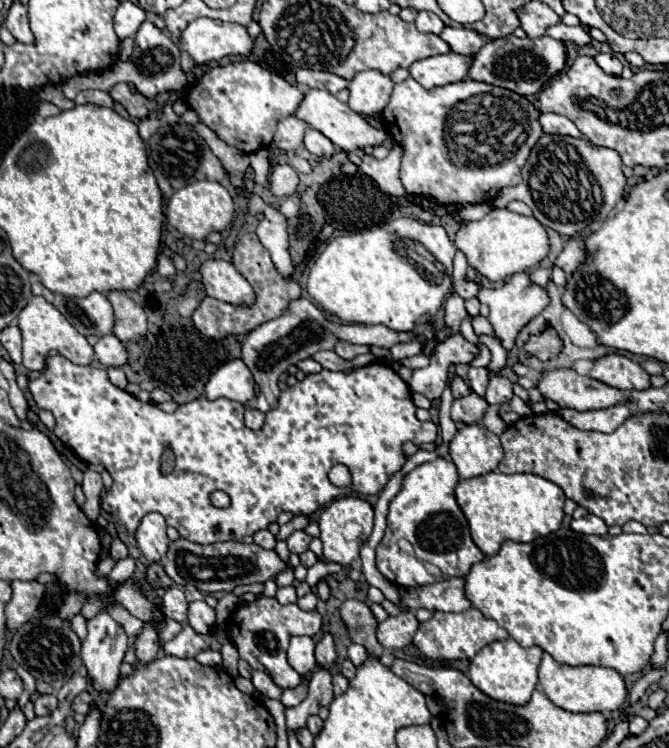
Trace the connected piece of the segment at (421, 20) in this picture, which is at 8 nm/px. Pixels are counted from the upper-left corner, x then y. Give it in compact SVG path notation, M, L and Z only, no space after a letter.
M420 12L416 18L416 28L420 32L432 32L432 34L440 34L444 30L444 22L434 14L434 12Z

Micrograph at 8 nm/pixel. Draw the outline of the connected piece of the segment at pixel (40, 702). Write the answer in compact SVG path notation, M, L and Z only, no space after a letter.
M40 694L40 696L36 698L36 702L34 702L34 712L36 712L36 716L46 716L46 714L50 714L56 706L58 706L56 696L52 696L52 694Z

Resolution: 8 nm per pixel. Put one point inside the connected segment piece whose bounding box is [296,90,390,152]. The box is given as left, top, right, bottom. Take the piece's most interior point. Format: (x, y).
(350, 131)

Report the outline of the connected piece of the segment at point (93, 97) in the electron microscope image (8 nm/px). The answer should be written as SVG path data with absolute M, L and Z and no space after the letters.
M82 90L82 92L76 96L74 102L76 102L76 104L88 104L88 102L92 102L92 104L98 104L98 106L108 106L108 108L114 106L110 94L104 92L104 90Z

